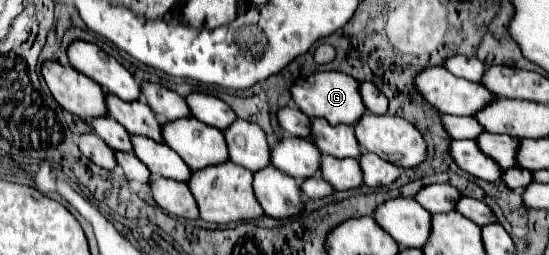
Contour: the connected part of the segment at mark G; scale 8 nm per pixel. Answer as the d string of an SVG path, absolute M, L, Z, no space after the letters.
M317 72L311 76L299 78L289 88L289 92L301 112L309 116L323 116L329 124L355 124L365 112L365 106L357 92L357 80L341 72Z

